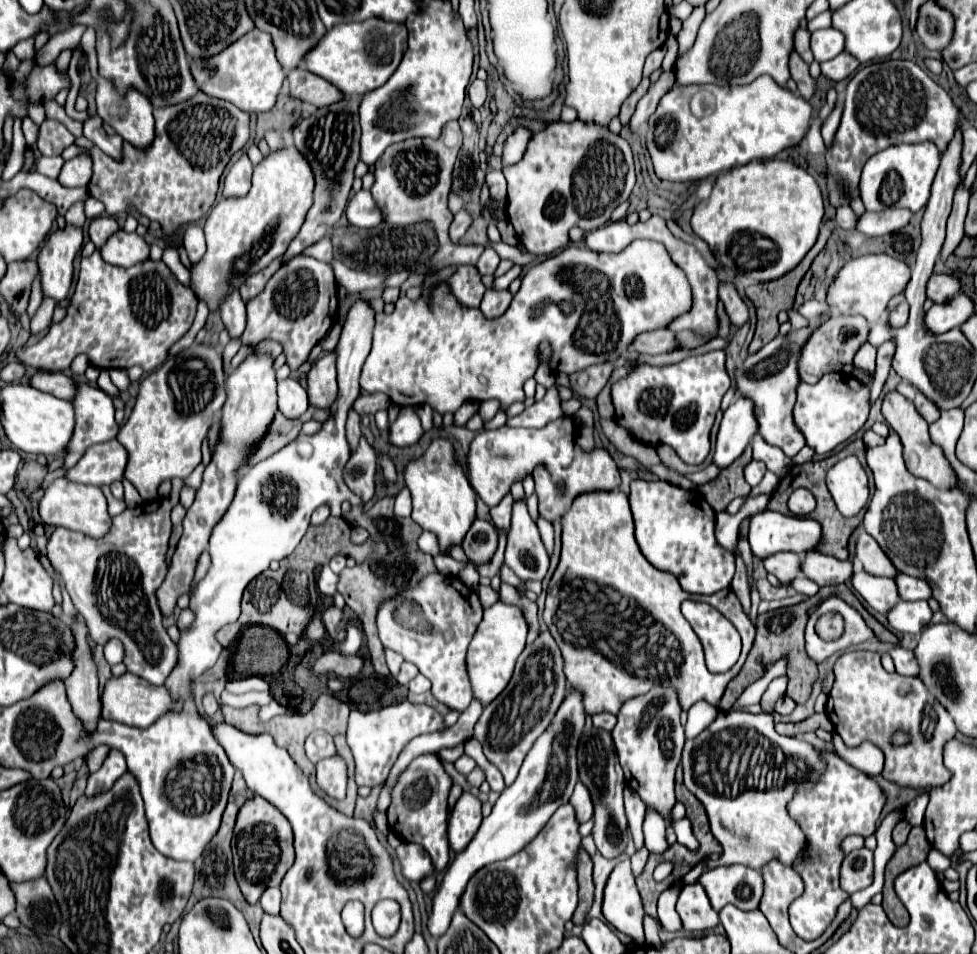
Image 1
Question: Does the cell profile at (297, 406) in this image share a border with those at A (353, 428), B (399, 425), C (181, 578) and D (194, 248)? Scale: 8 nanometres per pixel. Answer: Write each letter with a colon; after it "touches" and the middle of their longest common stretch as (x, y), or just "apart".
A: apart
B: apart
C: touches (277, 396)
D: apart

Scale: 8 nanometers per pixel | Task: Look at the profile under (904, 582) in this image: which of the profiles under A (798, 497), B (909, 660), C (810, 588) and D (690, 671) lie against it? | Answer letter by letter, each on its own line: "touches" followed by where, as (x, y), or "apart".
A: apart
B: apart
C: apart
D: apart

